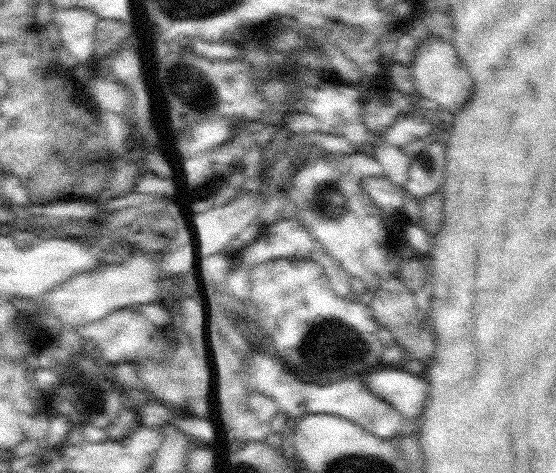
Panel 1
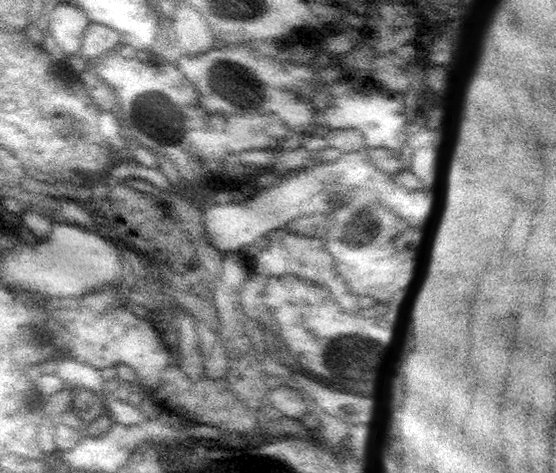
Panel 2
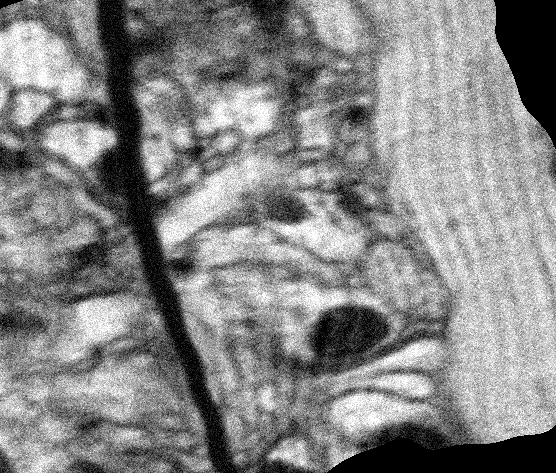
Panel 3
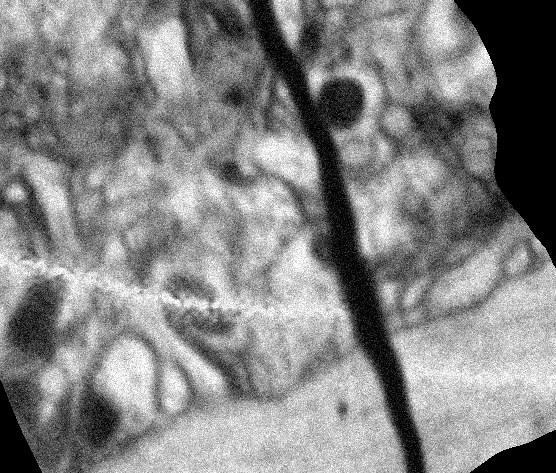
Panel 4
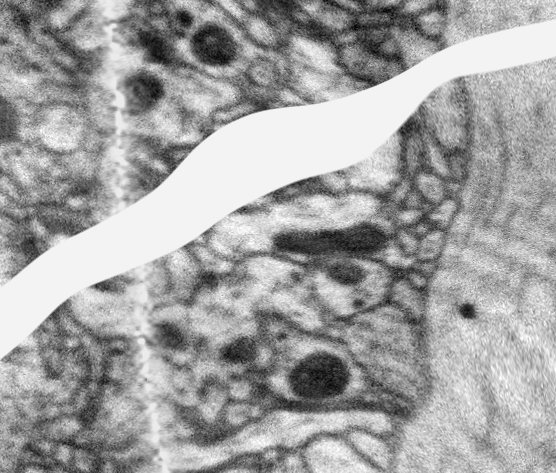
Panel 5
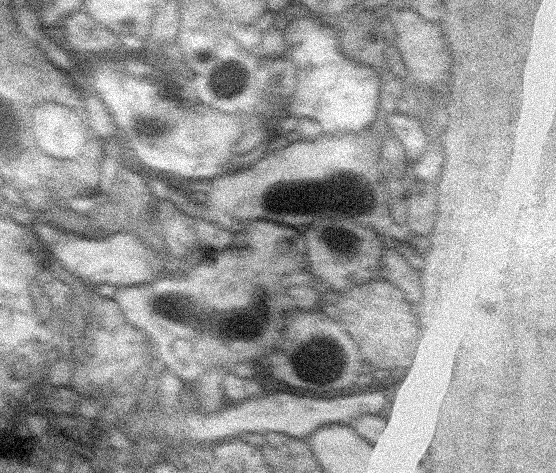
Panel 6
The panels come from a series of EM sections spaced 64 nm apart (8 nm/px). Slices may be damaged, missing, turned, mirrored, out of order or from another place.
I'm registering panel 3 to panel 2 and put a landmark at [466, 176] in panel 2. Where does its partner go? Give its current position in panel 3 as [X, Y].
[419, 129]

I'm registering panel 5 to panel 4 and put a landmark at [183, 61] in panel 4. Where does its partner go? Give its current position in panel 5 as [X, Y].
[108, 299]

